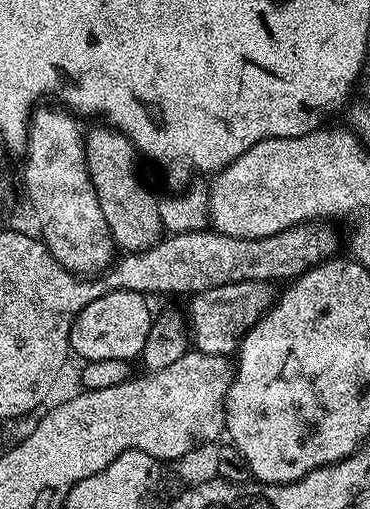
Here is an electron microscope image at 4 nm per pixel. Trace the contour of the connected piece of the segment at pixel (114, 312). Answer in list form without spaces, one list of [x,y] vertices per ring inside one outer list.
[[[112,290],[92,302],[88,302],[88,306],[84,306],[84,310],[80,310],[80,314],[76,314],[76,318],[72,322],[72,330],[70,331],[71,353],[75,357],[79,356],[79,361],[82,362],[88,360],[104,362],[108,358],[137,361],[144,350],[144,342],[148,342],[148,330],[152,330],[152,322],[154,321],[152,311],[150,312],[150,304],[146,300],[149,299],[140,292]]]

